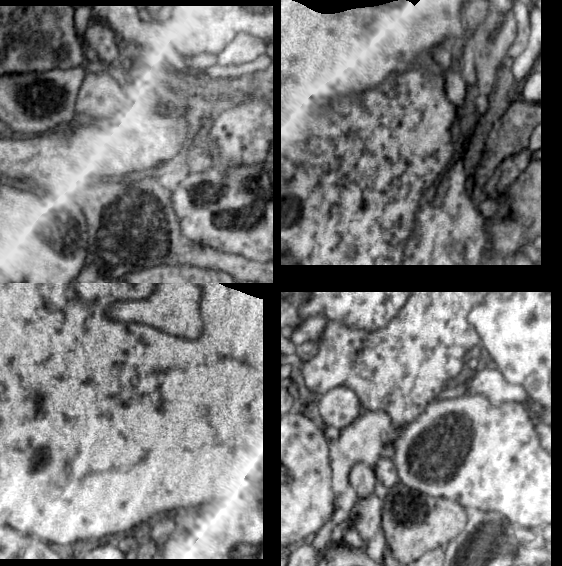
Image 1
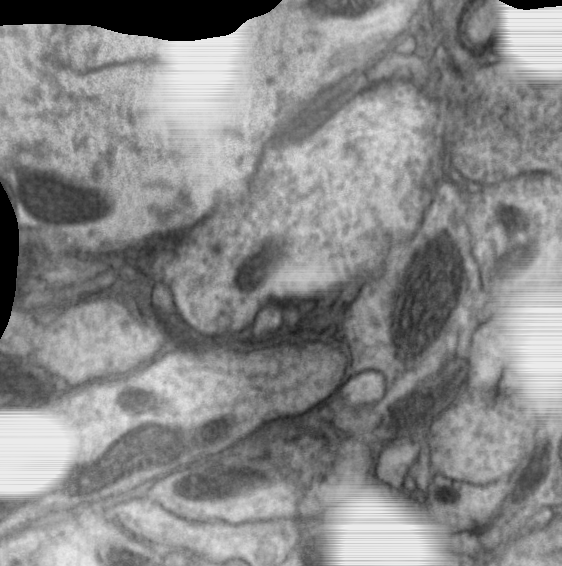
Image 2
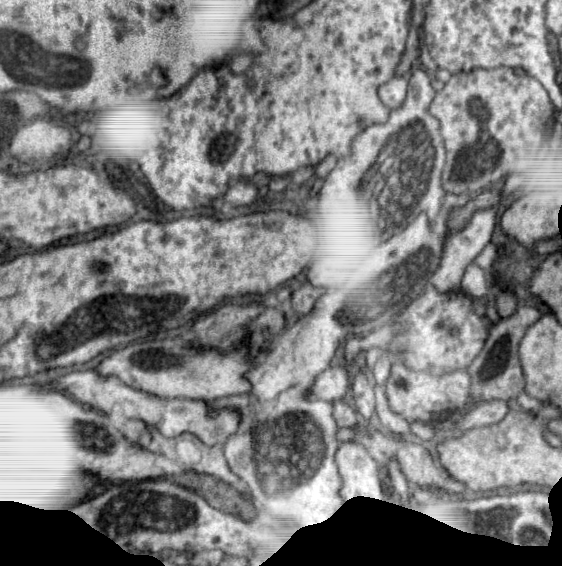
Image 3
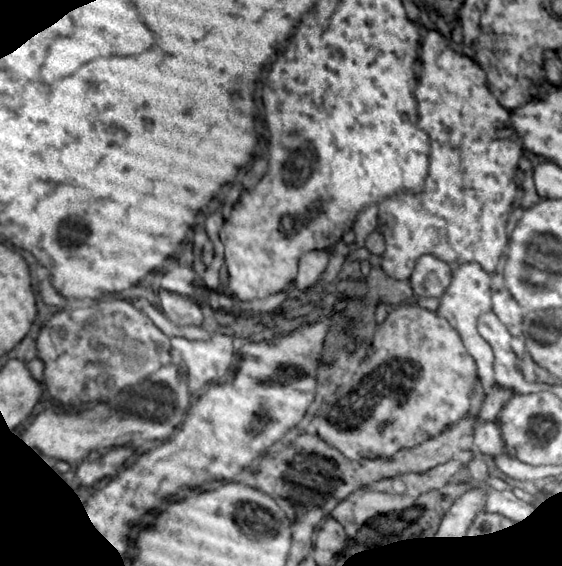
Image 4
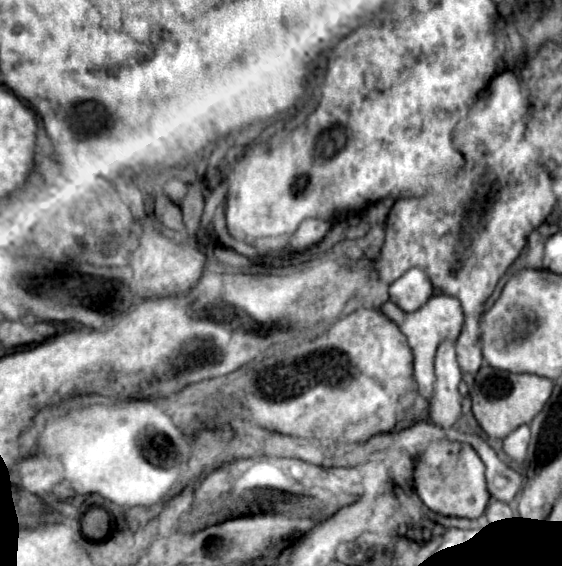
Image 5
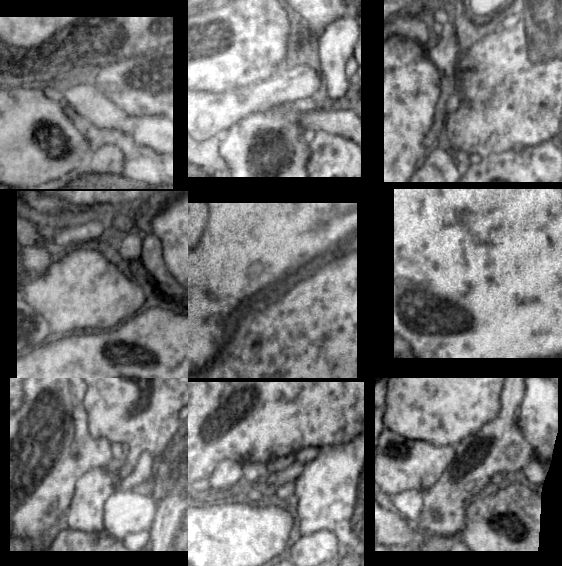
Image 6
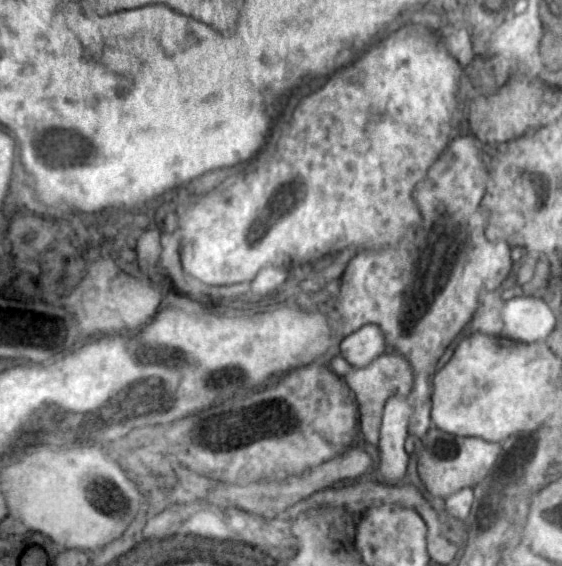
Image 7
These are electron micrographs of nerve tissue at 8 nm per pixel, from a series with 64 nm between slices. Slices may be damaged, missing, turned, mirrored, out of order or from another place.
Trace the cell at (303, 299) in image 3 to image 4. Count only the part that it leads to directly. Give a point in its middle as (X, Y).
(467, 299)

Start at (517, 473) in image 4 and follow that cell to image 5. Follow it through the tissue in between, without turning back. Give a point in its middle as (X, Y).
(450, 522)

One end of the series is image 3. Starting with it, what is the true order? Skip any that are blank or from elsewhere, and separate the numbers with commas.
3, 2, 6, 7, 5, 4, 1

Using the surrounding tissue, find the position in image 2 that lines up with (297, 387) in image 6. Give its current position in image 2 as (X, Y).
(331, 230)

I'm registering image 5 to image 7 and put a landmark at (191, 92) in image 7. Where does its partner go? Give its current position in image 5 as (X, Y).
(212, 57)

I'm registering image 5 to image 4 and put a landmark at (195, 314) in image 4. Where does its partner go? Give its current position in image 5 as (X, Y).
(181, 231)

